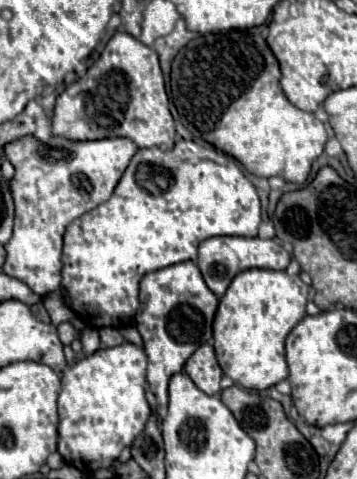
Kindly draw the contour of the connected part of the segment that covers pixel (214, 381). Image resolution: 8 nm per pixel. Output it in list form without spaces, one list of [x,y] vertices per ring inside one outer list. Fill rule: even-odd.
[[[210,344],[200,346],[184,366],[184,372],[192,378],[192,382],[206,394],[218,394],[220,392],[220,378],[222,368],[218,366],[214,348]]]

